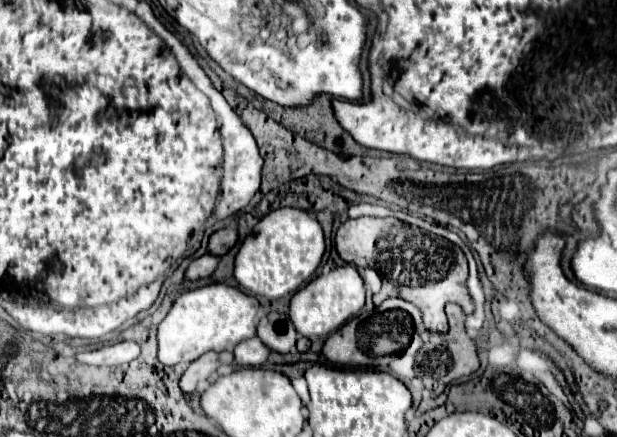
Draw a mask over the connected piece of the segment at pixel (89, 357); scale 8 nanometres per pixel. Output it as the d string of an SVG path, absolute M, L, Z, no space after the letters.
M124 340L98 350L82 352L76 356L76 360L84 364L94 364L94 366L120 366L134 360L138 354L140 354L140 346L132 340Z

